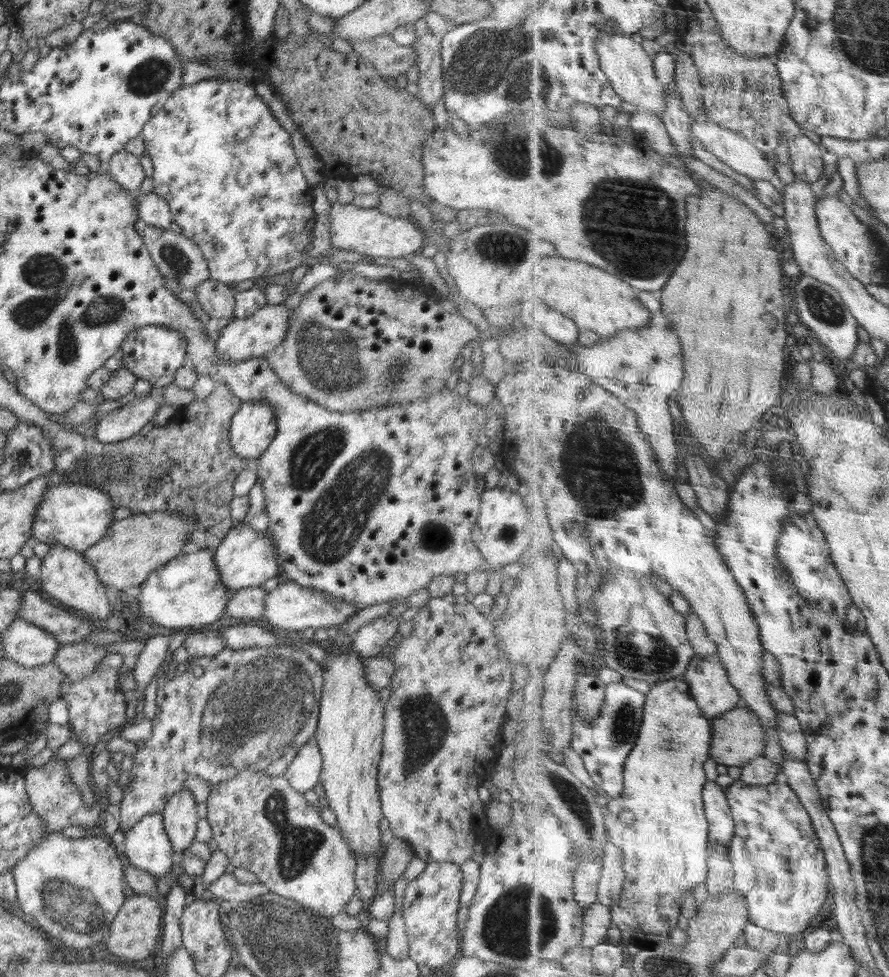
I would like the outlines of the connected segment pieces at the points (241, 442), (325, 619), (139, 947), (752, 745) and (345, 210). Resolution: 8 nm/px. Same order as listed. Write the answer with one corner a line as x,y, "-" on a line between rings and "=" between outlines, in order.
243,402
230,421
231,447
244,460
258,460
272,442
277,425
271,406
263,402
=
282,579
275,590
266,594
262,621
267,623
273,630
277,629
286,634
292,632
302,633
307,628
323,628
334,631
337,626
352,619
359,612
358,608
354,608
348,603
337,601
336,598
330,598
328,594
316,592
316,590
301,588
296,585
296,582
=
134,893
133,896
125,898
124,904
120,907
110,932
106,939
106,946
110,954
120,958
133,961
144,960
150,956
160,939
160,928
162,926
162,908
156,899
147,894
=
740,706
717,717
713,721
715,737
713,738
712,759
719,764
745,767
756,757
764,756
769,745
769,734
760,715
750,706
=
331,204
332,212
328,217
330,223
331,246
342,251
360,252
368,258
402,258
424,247
424,236
418,229
420,236
404,236
400,234
400,218
382,214
376,209
364,209
350,204

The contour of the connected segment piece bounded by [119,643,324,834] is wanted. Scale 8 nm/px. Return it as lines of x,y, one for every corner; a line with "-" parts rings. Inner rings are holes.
282,644
278,646
250,647
245,649
233,649
224,647
216,656
193,657
191,663
183,671
179,671
172,680
165,680
159,684
156,690
156,706
154,718
152,718
153,731
152,737
146,740
146,747
138,749
138,753
133,757
132,769
127,773
130,776
130,785
124,790
124,798
121,801
121,823
119,831
128,832
132,826
135,826
144,815
152,813
161,813
168,802
168,799
179,790
186,788
184,781
188,776
199,776
206,780
208,784
217,785
219,782
228,780
236,776
243,770
266,771
267,766
276,758
281,757
285,751
296,749
297,746
303,746
312,741
317,728
317,718
319,713
319,701
322,698
324,688
324,669
313,659
308,652
300,649
298,644

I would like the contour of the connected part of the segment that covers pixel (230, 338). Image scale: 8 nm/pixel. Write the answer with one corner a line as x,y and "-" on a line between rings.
280,303
266,304
246,318
232,318
230,323
221,329
220,338
215,341
216,354
221,361
230,364
263,357
282,343
292,315
293,309
287,309
284,303

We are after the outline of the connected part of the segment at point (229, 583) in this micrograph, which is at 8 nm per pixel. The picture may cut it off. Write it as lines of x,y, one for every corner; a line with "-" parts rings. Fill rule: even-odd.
244,522
232,525
222,543
212,550
214,564
224,588
235,592
252,586
261,587
268,579
280,576
279,560
270,540
269,534
257,533
257,530

